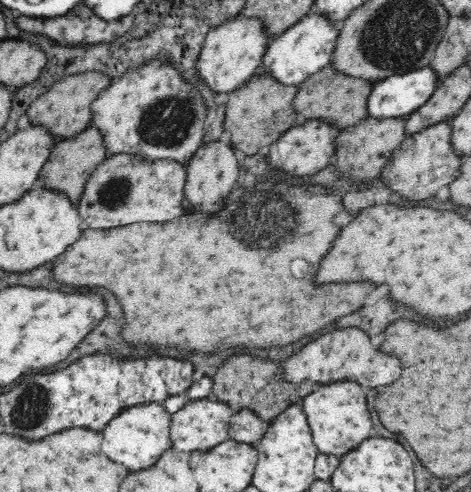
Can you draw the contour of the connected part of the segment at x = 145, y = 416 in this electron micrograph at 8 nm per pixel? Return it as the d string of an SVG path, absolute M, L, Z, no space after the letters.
M144 402L128 406L120 411L108 422L108 426L102 430L104 434L104 452L108 452L108 458L114 462L124 464L132 472L150 468L164 450L172 446L170 440L171 414L158 402Z

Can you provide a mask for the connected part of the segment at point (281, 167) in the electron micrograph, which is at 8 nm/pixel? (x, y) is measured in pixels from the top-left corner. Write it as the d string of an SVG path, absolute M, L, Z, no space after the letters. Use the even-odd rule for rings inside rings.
M320 119L302 120L296 126L289 128L269 146L267 159L275 168L274 172L280 172L282 175L286 173L292 176L304 176L304 174L314 174L330 165L337 149L337 136L332 136L333 129L336 129L333 124Z

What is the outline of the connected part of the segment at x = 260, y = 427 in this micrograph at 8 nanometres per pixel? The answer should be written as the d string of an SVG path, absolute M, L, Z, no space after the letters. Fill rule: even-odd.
M243 408L233 413L229 436L236 442L256 444L264 436L264 432L266 432L268 426L269 422L264 422L264 419L260 418L253 410Z

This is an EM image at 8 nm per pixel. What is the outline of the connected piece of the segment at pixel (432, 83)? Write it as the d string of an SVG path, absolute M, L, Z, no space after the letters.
M424 66L409 74L397 74L375 82L367 102L369 116L407 118L424 106L441 79L432 67Z

